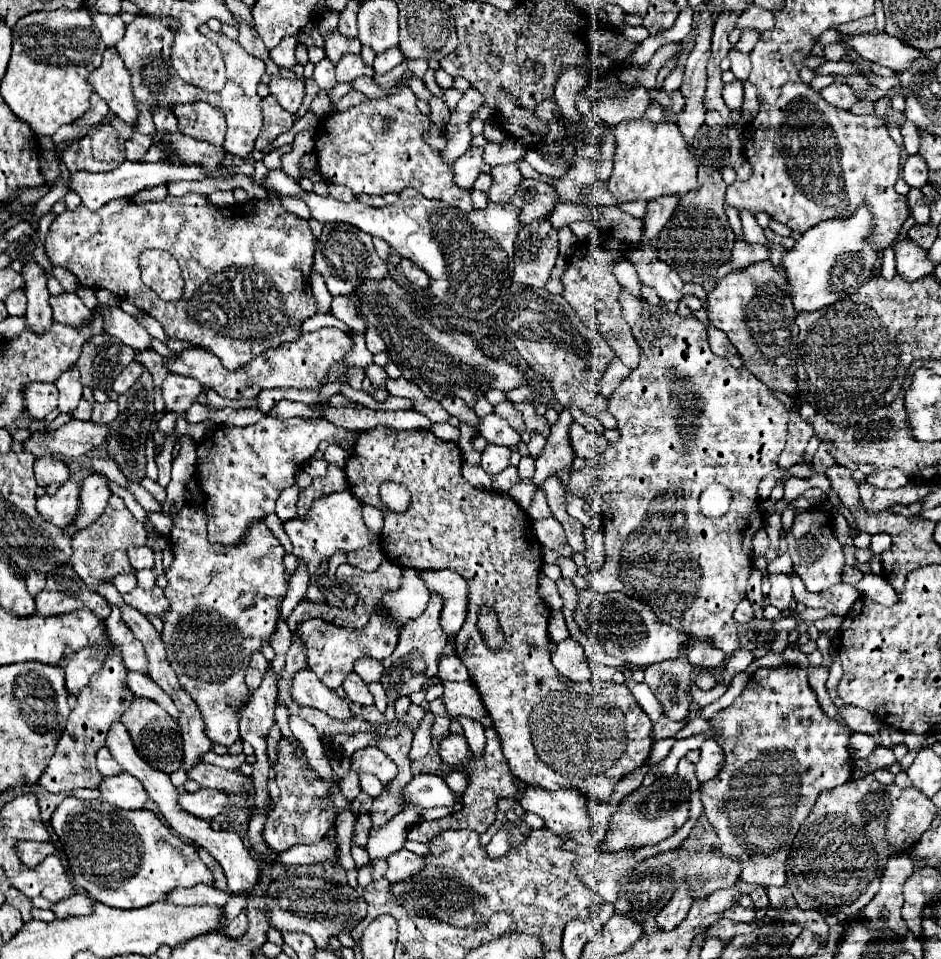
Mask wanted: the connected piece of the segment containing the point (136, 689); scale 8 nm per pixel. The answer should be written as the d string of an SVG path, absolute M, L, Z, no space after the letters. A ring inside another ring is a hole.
M127 670L127 686L135 696L143 696L143 698L153 698L155 702L159 702L175 720L177 720L177 708L173 706L173 700L161 690L161 686L157 686L147 674L143 672L133 672Z

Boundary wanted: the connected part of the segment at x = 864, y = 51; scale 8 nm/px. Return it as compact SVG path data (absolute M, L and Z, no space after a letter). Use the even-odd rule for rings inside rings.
M885 32L843 36L843 40L865 60L887 66L887 68L895 70L897 74L909 70L913 66L913 60L917 60L921 56L921 52L913 54L913 46L907 46L901 40L897 40Z

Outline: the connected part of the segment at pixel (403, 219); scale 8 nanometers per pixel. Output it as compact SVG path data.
M281 168L269 170L267 176L263 178L261 186L265 190L273 190L279 192L281 196L293 196L293 198L301 198L309 210L311 216L319 222L347 222L351 226L357 226L359 230L383 238L399 256L413 260L419 268L423 268L429 276L431 276L431 284L429 290L445 304L449 304L459 316L471 318L471 320L485 320L489 316L493 316L503 302L505 290L507 286L513 282L511 280L511 264L513 264L513 242L521 230L521 222L519 222L519 208L511 202L505 204L489 204L483 210L473 210L473 212L463 212L457 210L455 206L449 206L445 202L437 202L437 200L427 200L423 194L419 194L413 188L405 188L399 194L399 200L391 206L383 206L383 208L371 208L367 204L361 204L357 200L345 204L339 202L331 196L319 196L317 192L305 192L289 174L285 174Z

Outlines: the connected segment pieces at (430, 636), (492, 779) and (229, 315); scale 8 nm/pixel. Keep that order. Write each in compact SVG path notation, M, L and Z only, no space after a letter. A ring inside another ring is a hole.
M433 594L423 616L419 616L413 622L407 622L403 626L403 632L399 636L399 644L395 648L395 652L383 662L385 670L383 670L383 678L381 684L387 692L387 700L395 702L401 696L407 696L415 690L419 690L427 678L437 674L437 666L439 666L439 654L443 652L443 648L447 644L453 642L451 636L447 636L441 628L441 610L443 610L443 596Z
M485 728L485 736L487 736L487 744L485 744L485 754L481 756L481 762L473 762L469 766L471 770L471 776L469 776L469 786L463 794L463 806L453 812L451 816L447 818L441 818L441 820L429 820L429 822L417 822L407 840L413 840L413 842L431 842L435 836L443 834L445 830L451 830L451 828L469 828L469 830L477 830L479 834L482 834L487 830L487 826L491 826L495 822L495 812L497 812L497 800L499 798L513 798L517 800L519 792L517 792L517 786L515 786L515 778L513 778L513 784L511 784L511 772L509 772L509 764L503 756L503 750L501 750L501 742L499 742L499 736L495 732L495 728Z
M193 192L183 198L169 196L161 202L147 202L141 206L129 202L129 198L117 198L95 212L79 204L75 210L65 210L53 220L45 238L45 250L51 264L75 274L81 286L115 292L121 300L143 308L159 320L169 338L187 340L193 346L213 352L229 370L245 366L245 362L267 348L297 340L301 336L301 322L317 312L309 282L315 238L307 220L285 212L279 198L265 198L261 206L249 200L245 204L235 204L233 210L217 208L209 196ZM149 248L171 252L179 262L185 280L185 292L179 300L165 302L143 284L139 256Z

